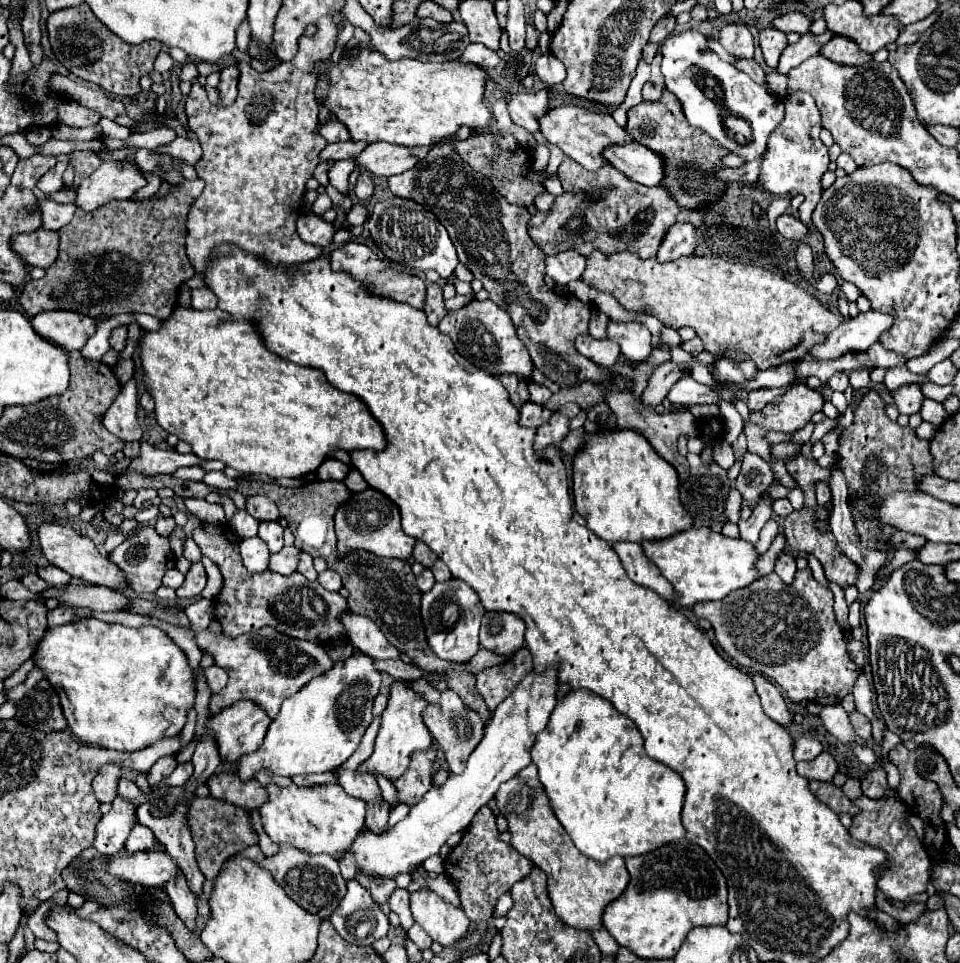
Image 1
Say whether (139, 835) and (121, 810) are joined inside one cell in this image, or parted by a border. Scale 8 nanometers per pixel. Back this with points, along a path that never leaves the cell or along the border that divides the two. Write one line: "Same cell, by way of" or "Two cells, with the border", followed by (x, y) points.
Two cells, with the border (123, 849), (124, 842), (126, 842), (126, 838), (128, 837), (128, 834), (130, 834), (130, 830), (134, 827), (134, 824), (137, 823)

